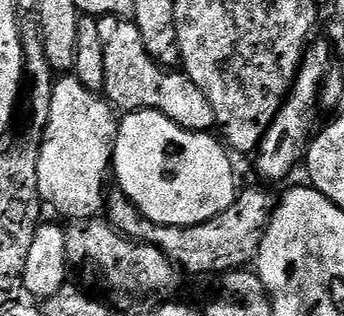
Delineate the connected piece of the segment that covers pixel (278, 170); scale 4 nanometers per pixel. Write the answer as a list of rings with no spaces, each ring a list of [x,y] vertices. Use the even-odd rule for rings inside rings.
[[[315,46],[309,47],[304,53],[304,60],[300,63],[300,72],[288,93],[288,99],[278,110],[274,122],[266,130],[259,148],[254,153],[256,159],[256,172],[264,180],[284,180],[296,168],[296,163],[305,159],[313,135],[312,119],[316,112],[312,107],[316,104],[316,91],[328,72],[328,56],[319,52]]]

